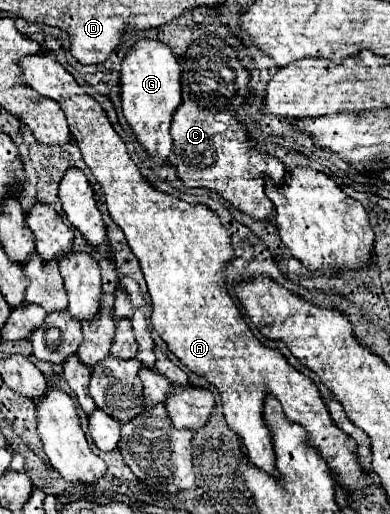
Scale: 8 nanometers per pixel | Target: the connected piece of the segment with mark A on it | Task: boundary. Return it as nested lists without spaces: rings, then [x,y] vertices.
[[[44,52],[44,54],[30,56],[30,58],[22,58],[20,66],[22,66],[22,72],[26,76],[28,86],[32,86],[42,98],[50,98],[50,100],[58,102],[62,112],[66,114],[72,138],[80,146],[80,152],[82,152],[82,158],[84,158],[86,166],[94,172],[96,180],[100,182],[100,186],[104,190],[104,202],[108,206],[108,212],[110,212],[112,220],[126,234],[128,246],[130,246],[130,250],[134,252],[134,256],[140,262],[140,268],[142,268],[146,284],[148,284],[148,294],[152,298],[152,326],[158,330],[158,334],[166,342],[168,350],[190,372],[194,372],[198,376],[204,376],[212,386],[218,388],[222,404],[224,404],[224,418],[226,418],[230,430],[236,432],[236,436],[242,440],[244,448],[248,450],[246,452],[248,460],[256,468],[264,470],[270,476],[278,474],[274,446],[272,446],[272,436],[270,436],[270,430],[268,430],[266,420],[264,420],[264,400],[268,396],[274,396],[276,400],[280,400],[284,416],[290,422],[300,424],[306,430],[308,446],[316,448],[318,454],[322,456],[322,460],[326,460],[328,468],[336,474],[338,484],[342,488],[348,488],[352,494],[366,496],[368,482],[364,480],[364,468],[358,462],[358,454],[356,454],[358,452],[358,444],[352,438],[348,438],[342,430],[334,428],[334,422],[332,422],[332,418],[328,414],[328,408],[326,408],[324,400],[318,394],[318,388],[304,374],[300,374],[292,366],[288,366],[288,362],[282,358],[282,354],[276,348],[266,348],[252,334],[252,330],[244,322],[238,306],[230,298],[229,291],[227,292],[226,278],[224,278],[222,270],[232,258],[236,258],[236,254],[232,250],[230,234],[220,224],[220,218],[208,206],[202,206],[202,204],[192,206],[192,204],[186,204],[186,202],[182,202],[182,200],[178,200],[178,198],[174,198],[170,194],[154,190],[140,176],[138,166],[128,156],[122,138],[114,132],[114,128],[108,122],[106,112],[102,110],[102,106],[96,100],[92,100],[84,92],[84,88],[80,84],[76,84],[72,74],[66,72],[62,68],[62,64],[56,62],[54,54]]]

